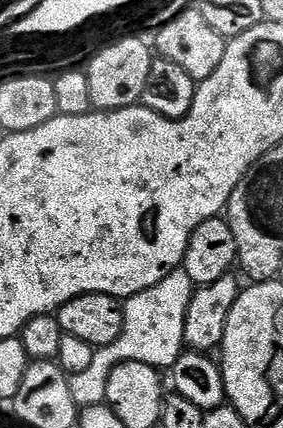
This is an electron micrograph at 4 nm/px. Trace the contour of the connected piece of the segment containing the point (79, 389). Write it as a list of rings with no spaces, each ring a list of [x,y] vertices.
[[[182,267],[171,271],[162,281],[155,283],[155,287],[147,287],[147,291],[139,291],[139,295],[124,298],[123,327],[117,338],[109,345],[100,346],[86,369],[68,374],[71,399],[75,399],[78,407],[105,404],[107,379],[111,371],[119,367],[119,363],[138,361],[158,366],[165,371],[172,370],[173,364],[181,358],[186,348],[184,320],[194,290],[191,275],[187,275]]]

